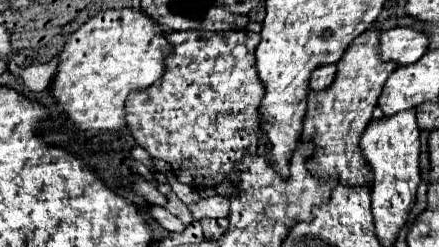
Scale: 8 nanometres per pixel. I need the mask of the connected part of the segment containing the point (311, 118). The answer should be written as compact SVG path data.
M370 27L366 33L358 35L336 63L336 81L330 85L330 89L308 93L302 137L306 141L314 141L314 161L318 161L318 175L324 179L338 177L338 181L344 185L372 185L372 169L364 155L358 153L358 141L364 127L372 119L372 111L388 75L398 67L394 61L382 61L378 55L380 35L382 29L378 27Z

